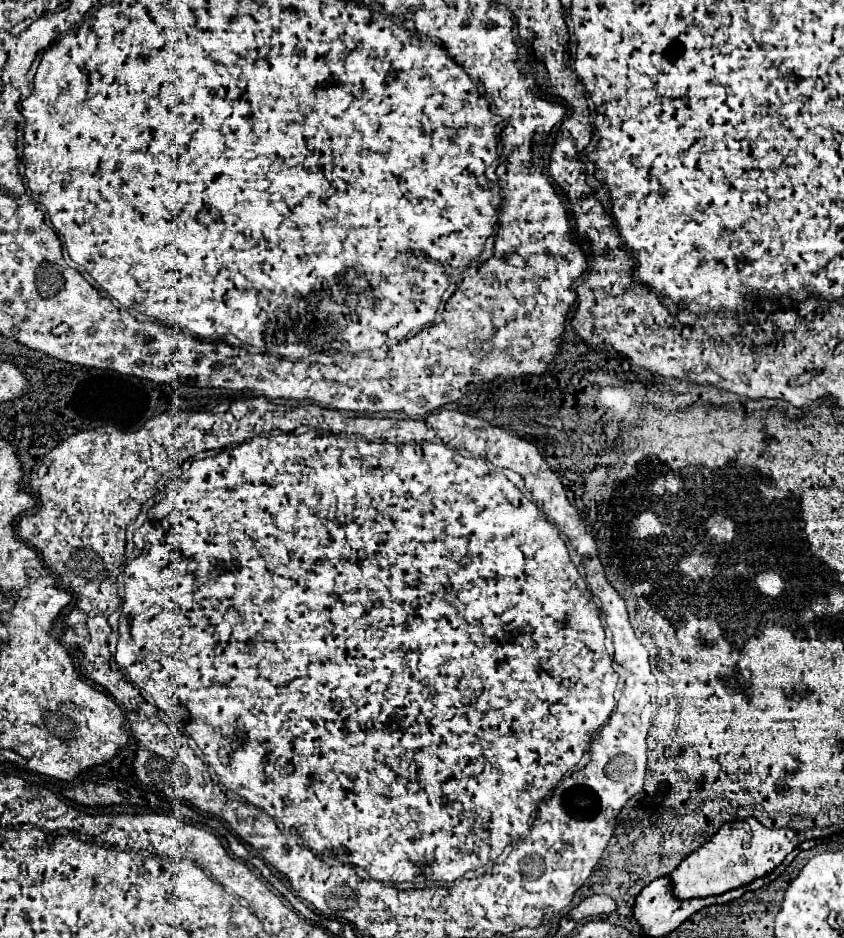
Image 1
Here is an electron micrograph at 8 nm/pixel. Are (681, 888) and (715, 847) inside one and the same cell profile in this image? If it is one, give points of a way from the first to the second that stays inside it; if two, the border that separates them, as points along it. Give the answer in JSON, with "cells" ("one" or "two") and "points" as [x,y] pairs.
{"cells":"one","points":[[700,869]]}

